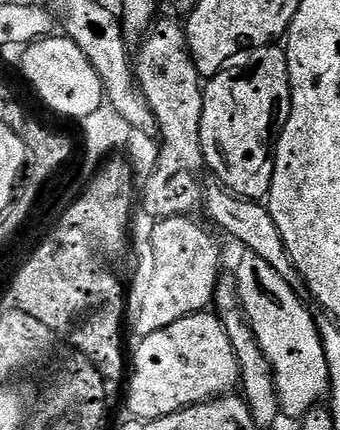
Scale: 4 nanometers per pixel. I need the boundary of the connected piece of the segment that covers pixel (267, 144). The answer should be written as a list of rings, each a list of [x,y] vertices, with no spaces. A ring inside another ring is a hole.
[[[275,44],[256,47],[245,59],[237,60],[220,70],[204,85],[204,106],[200,124],[200,142],[204,152],[205,166],[216,172],[215,180],[239,197],[267,198],[276,170],[276,141],[282,126],[290,115],[292,84],[288,78],[288,55]]]

